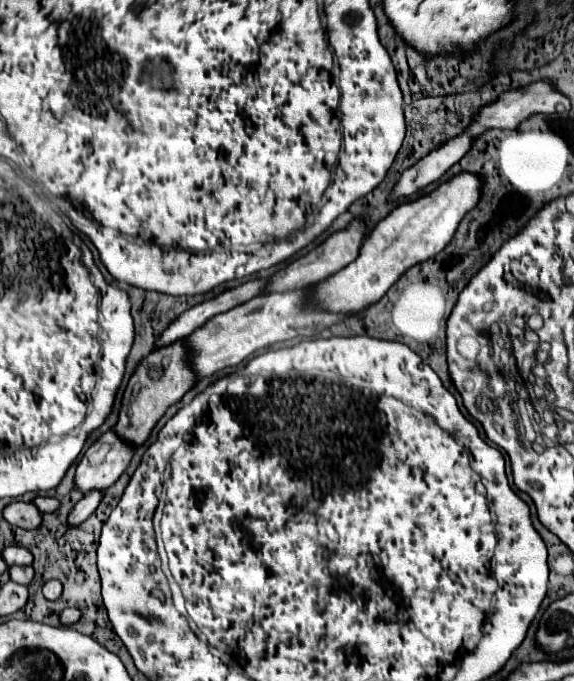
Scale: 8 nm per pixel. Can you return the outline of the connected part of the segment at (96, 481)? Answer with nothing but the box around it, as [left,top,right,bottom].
[75,432,133,494]

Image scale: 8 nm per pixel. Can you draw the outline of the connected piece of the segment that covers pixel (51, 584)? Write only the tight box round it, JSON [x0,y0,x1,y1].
[43,580,63,600]

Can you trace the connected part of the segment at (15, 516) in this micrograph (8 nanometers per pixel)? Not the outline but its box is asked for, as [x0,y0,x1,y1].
[3,502,41,530]

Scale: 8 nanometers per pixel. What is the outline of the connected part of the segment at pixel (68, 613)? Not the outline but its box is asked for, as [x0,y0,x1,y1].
[59,606,81,626]

